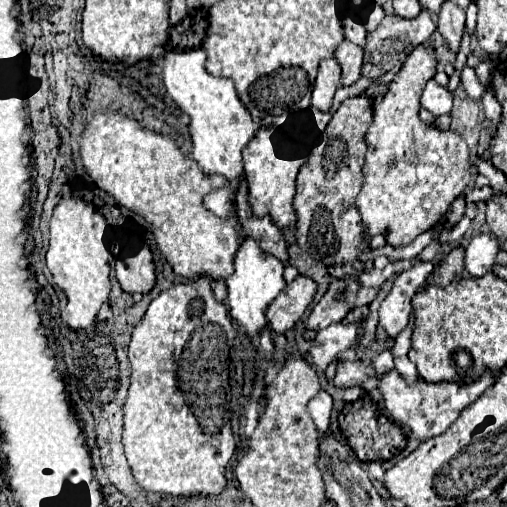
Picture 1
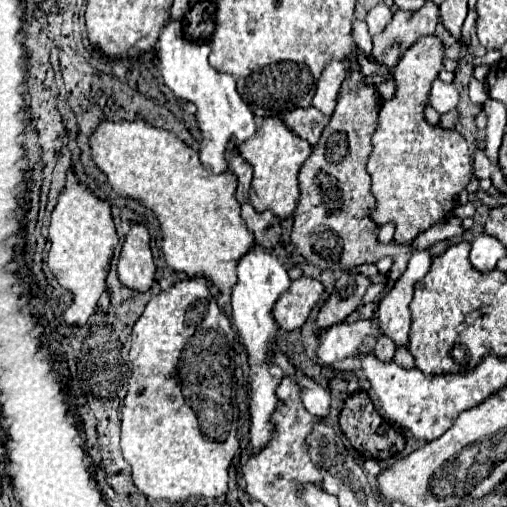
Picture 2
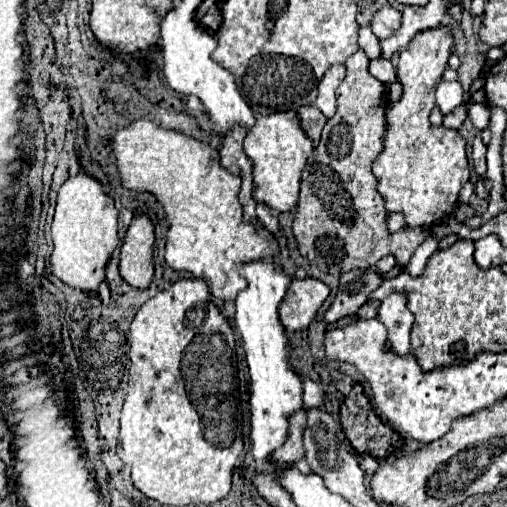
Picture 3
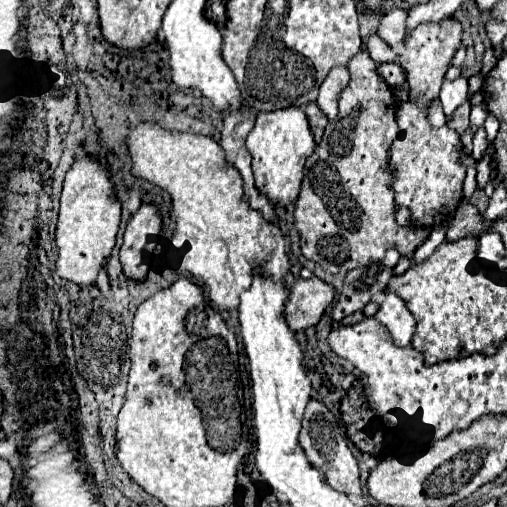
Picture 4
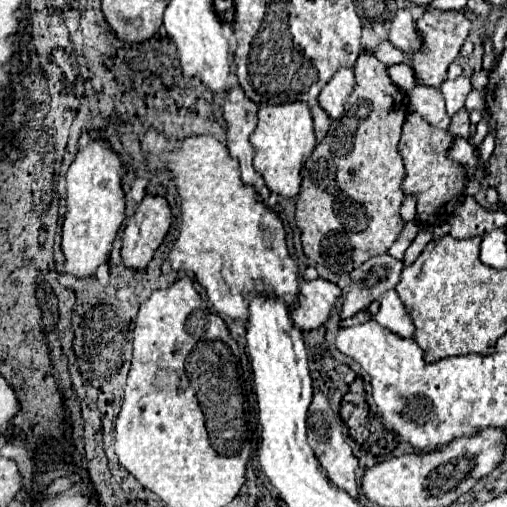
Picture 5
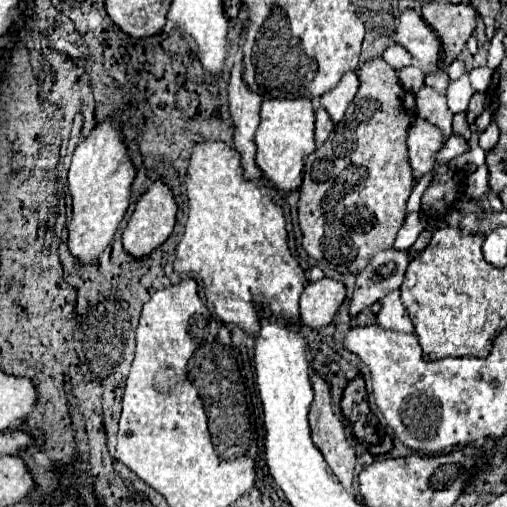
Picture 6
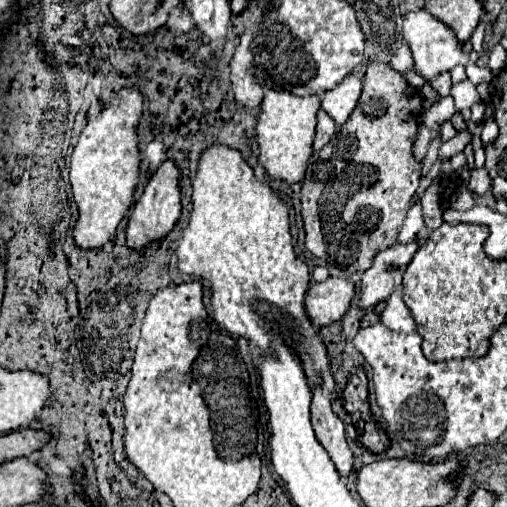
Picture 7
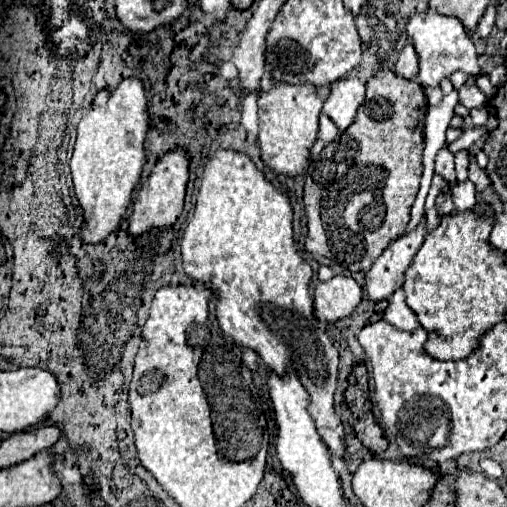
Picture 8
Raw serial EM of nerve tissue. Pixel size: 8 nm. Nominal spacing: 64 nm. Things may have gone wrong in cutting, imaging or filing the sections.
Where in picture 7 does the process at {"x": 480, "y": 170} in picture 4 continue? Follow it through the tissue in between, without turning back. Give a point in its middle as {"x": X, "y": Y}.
{"x": 491, "y": 130}

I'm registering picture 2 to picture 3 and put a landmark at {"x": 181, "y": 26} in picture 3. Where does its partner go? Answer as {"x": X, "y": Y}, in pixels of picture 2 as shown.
{"x": 181, "y": 26}

